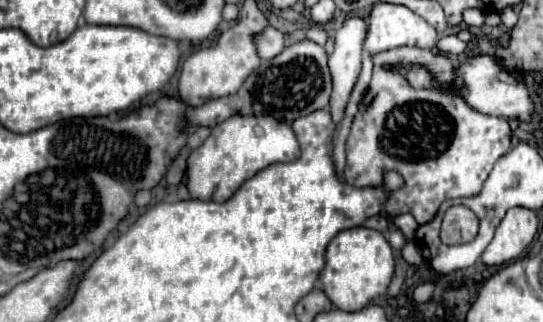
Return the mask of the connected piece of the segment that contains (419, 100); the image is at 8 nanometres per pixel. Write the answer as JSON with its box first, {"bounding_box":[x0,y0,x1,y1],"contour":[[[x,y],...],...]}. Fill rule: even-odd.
{"bounding_box":[346,46,510,224],"contour":[[[408,46],[376,54],[372,84],[346,142],[346,182],[380,186],[386,170],[398,170],[406,184],[390,194],[386,212],[390,216],[410,212],[418,224],[426,224],[444,200],[480,194],[496,160],[510,150],[510,126],[504,118],[472,110],[450,90],[416,90],[398,72],[384,70],[384,64],[422,64],[442,78],[452,76],[456,64],[442,54]]]}

